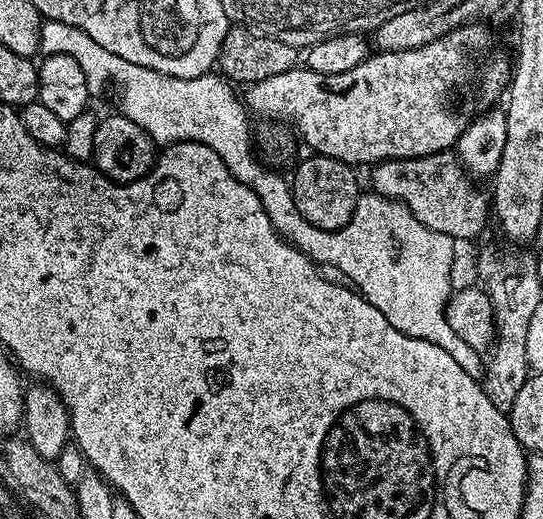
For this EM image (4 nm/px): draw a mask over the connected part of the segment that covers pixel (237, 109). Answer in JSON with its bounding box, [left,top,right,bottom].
[39,19,483,377]

